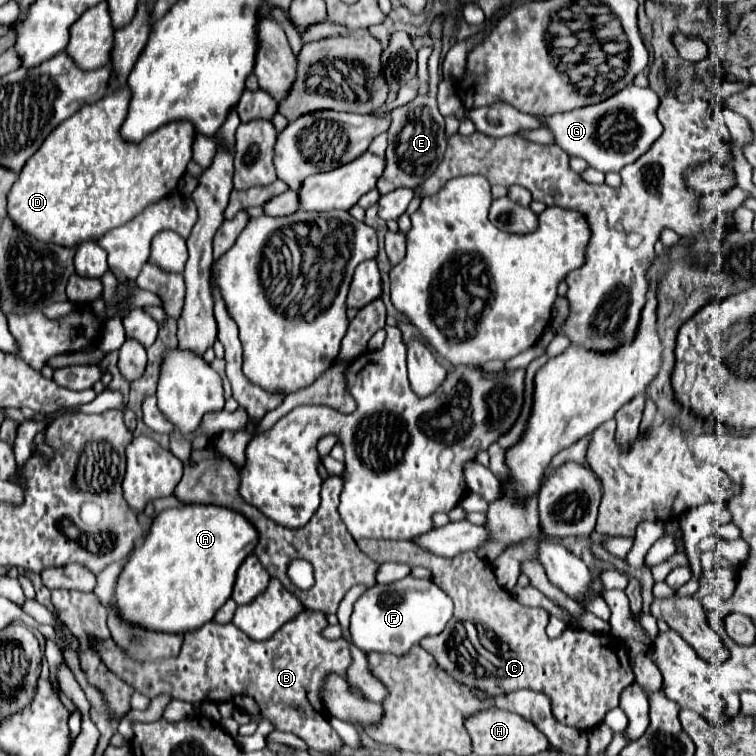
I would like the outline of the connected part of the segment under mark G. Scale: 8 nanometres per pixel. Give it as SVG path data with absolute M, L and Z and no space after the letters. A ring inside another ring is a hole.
M629 85L617 95L601 103L579 107L579 109L565 111L565 113L535 115L535 117L541 121L543 127L547 127L553 133L555 145L561 147L569 157L581 157L593 169L609 173L609 171L621 171L625 165L639 159L655 143L655 139L663 133L663 125L657 119L657 107L659 107L659 97L653 89ZM613 109L619 109L619 123L615 131L609 133L609 139L599 139L597 135L599 123Z

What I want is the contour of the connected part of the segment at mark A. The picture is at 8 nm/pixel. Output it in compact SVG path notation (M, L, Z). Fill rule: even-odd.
M217 505L161 511L117 577L113 593L117 615L125 623L155 633L197 631L231 597L235 573L255 545L255 527L237 511Z

